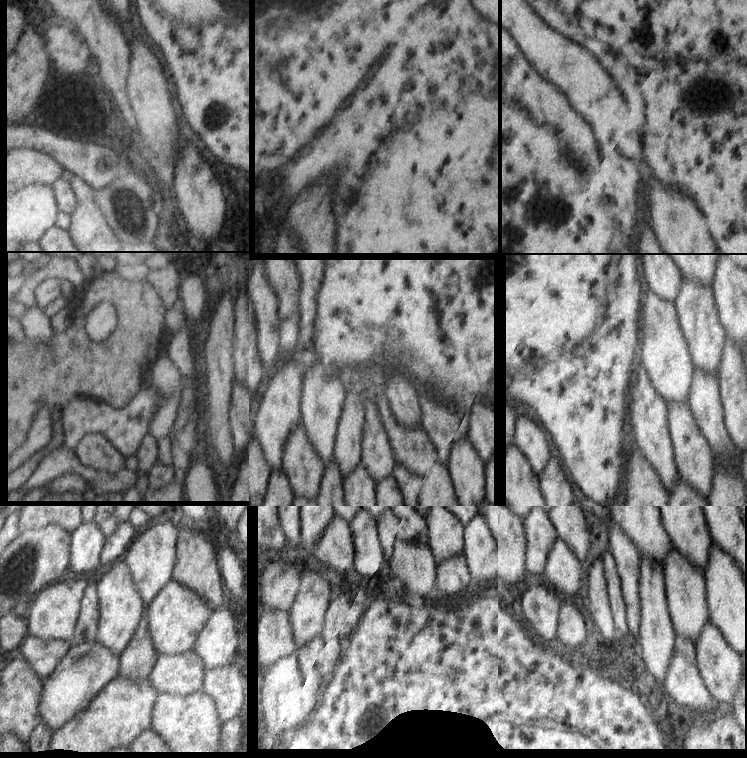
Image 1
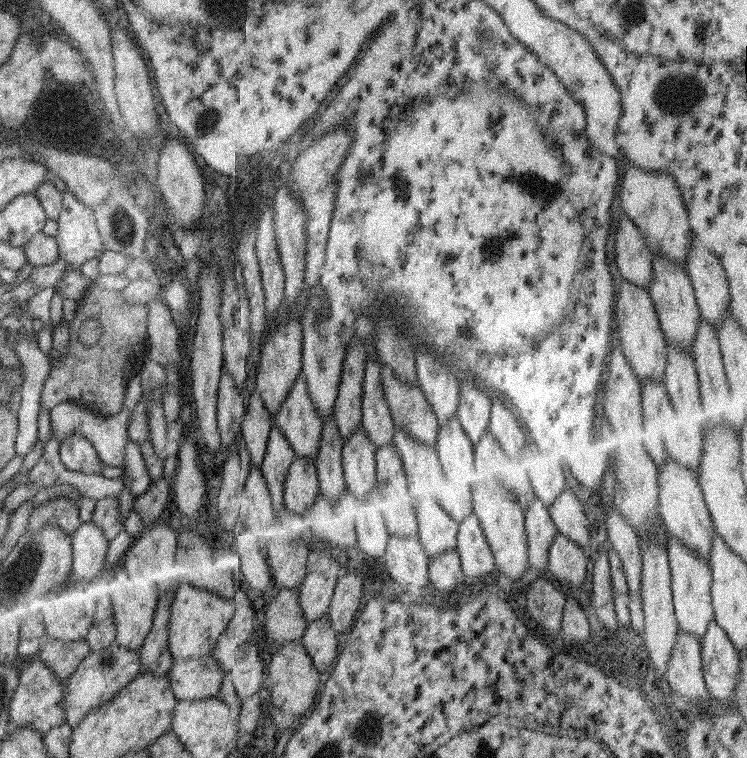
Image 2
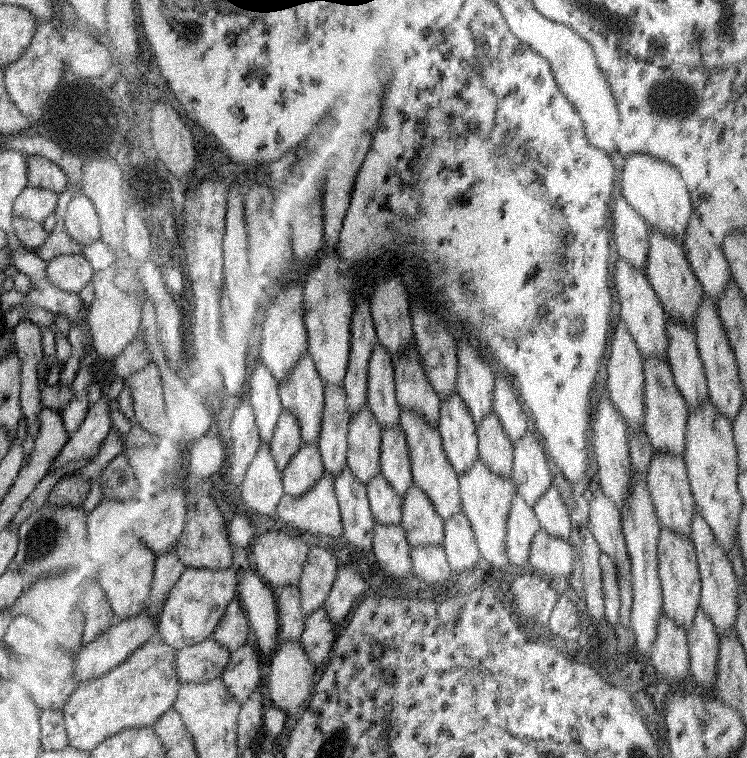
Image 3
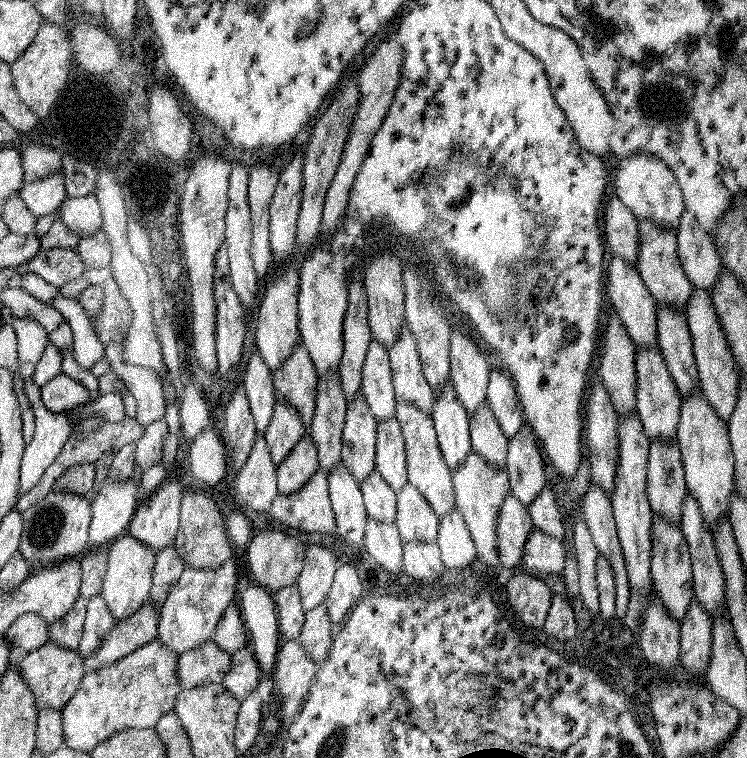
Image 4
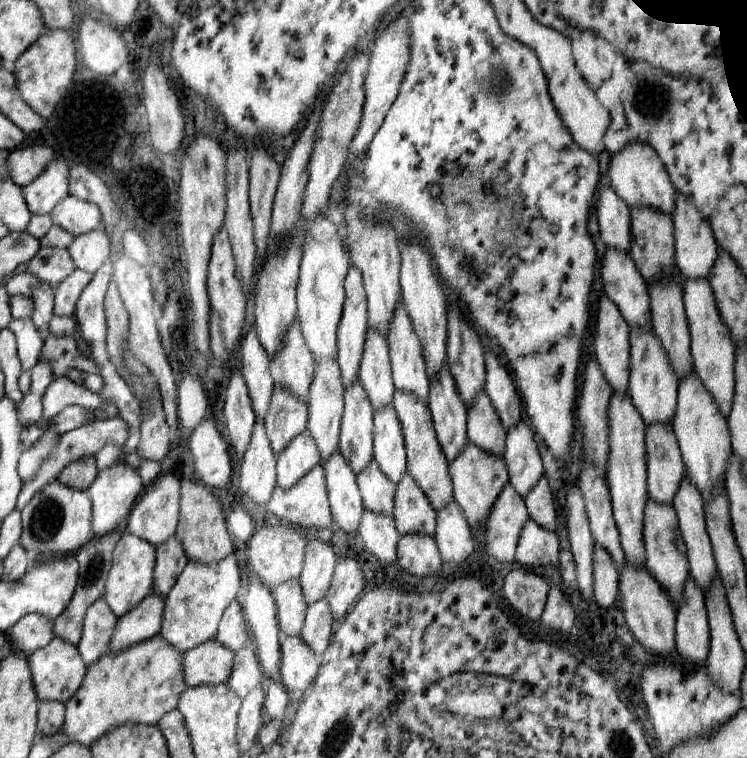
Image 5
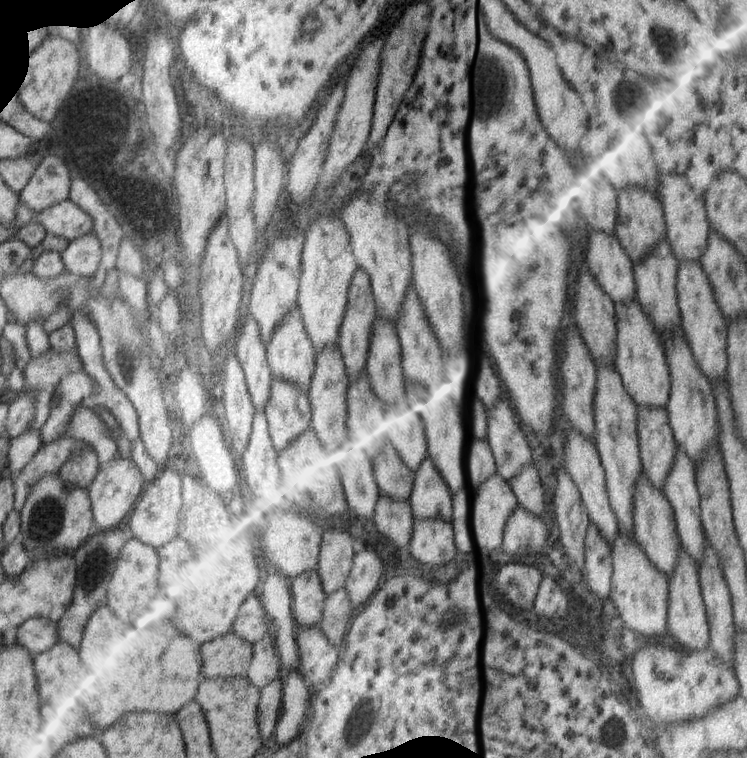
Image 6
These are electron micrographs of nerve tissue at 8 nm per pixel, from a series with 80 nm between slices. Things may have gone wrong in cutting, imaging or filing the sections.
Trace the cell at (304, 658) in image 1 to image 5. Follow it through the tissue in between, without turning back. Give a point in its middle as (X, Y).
(317, 634)

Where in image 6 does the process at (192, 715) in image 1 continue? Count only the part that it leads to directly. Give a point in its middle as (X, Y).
(231, 705)

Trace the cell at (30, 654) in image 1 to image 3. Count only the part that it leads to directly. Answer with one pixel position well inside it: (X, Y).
(63, 631)

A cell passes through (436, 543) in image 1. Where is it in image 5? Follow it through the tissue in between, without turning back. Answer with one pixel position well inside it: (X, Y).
(414, 514)

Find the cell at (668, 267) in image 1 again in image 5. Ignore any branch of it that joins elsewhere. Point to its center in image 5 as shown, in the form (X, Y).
(614, 218)

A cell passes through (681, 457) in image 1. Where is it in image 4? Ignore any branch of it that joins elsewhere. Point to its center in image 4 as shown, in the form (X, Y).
(658, 403)

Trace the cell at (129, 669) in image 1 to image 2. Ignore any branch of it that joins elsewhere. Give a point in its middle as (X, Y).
(155, 654)

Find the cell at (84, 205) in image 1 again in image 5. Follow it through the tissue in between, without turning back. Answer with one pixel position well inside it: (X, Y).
(78, 217)

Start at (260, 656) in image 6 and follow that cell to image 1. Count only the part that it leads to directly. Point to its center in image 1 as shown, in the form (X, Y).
(225, 685)

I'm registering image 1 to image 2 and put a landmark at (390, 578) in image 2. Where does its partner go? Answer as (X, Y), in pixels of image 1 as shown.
(393, 573)

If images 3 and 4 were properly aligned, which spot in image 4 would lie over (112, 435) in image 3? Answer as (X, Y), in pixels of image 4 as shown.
(115, 430)

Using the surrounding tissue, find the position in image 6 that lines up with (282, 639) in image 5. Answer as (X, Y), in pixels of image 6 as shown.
(299, 633)

